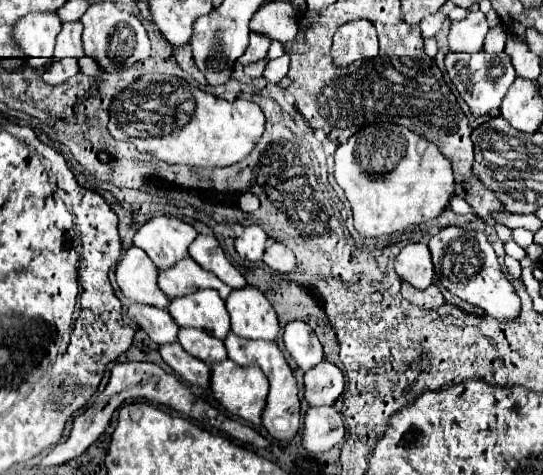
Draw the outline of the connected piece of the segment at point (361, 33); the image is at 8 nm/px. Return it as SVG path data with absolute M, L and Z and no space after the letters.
M368 20L342 24L334 34L332 60L338 68L348 68L356 60L368 60L378 54L376 28Z

